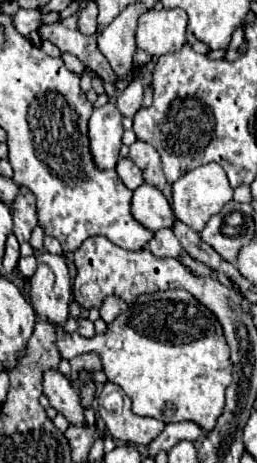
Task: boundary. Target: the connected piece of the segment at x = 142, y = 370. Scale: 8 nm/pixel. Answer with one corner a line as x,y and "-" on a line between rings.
163,291
141,295
119,315
105,335
85,339
79,333
63,333
57,327
55,345
63,359
97,351
103,371
133,401
137,415
155,417
163,423
193,421
211,431
225,407
225,389
231,385
229,345
217,317
187,291

